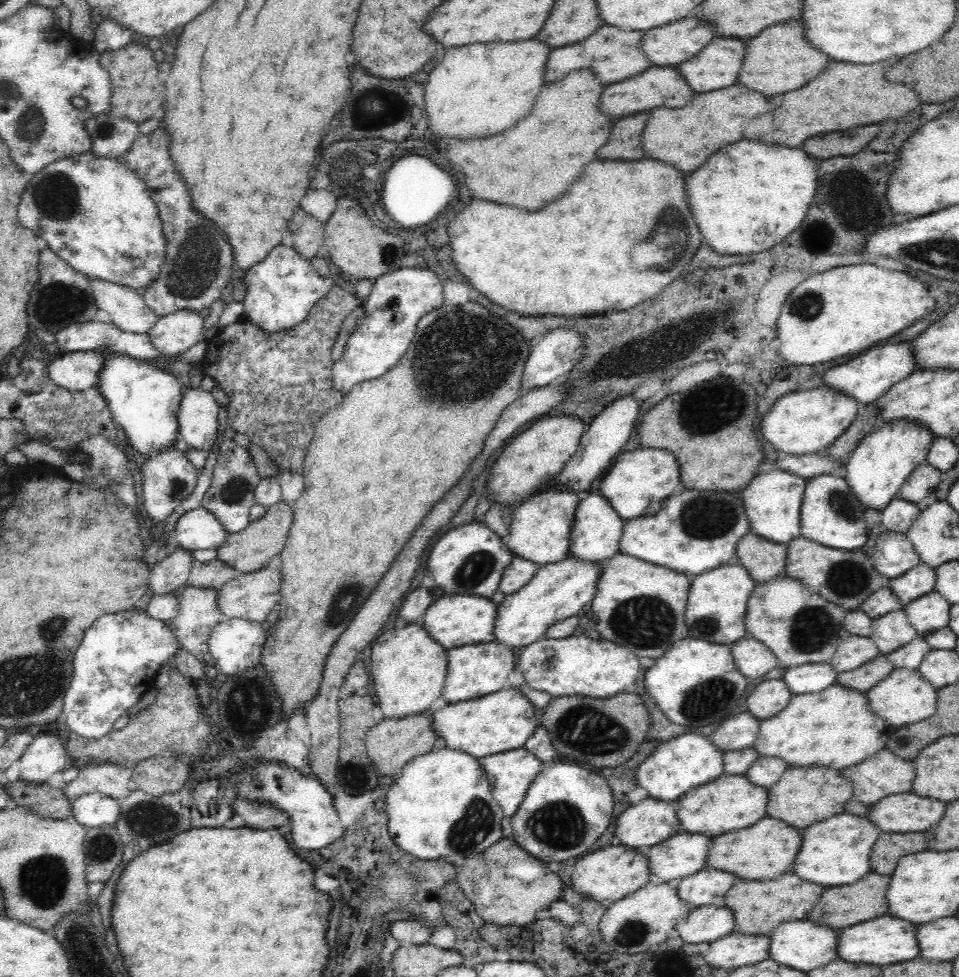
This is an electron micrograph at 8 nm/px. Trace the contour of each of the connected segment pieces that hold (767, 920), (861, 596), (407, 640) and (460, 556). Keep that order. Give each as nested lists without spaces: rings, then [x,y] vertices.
[[[792,872],[768,882],[737,877],[732,888],[729,888],[724,896],[724,906],[734,915],[733,933],[770,937],[779,924],[806,918],[806,913],[812,910],[822,892],[824,888],[820,884],[804,882]]]
[[[802,536],[788,544],[784,575],[795,578],[828,602],[841,606],[847,612],[860,609],[860,604],[866,598],[880,588],[887,587],[890,582],[888,577],[882,576],[876,570],[872,558],[862,550],[836,550]]]
[[[420,622],[391,629],[371,642],[371,672],[378,708],[388,719],[401,719],[430,712],[433,702],[442,694],[447,675],[446,649],[428,635]]]
[[[473,521],[450,529],[439,538],[430,550],[426,573],[432,575],[436,587],[442,589],[443,594],[480,595],[490,599],[499,591],[502,572],[513,557],[504,539],[484,523]]]

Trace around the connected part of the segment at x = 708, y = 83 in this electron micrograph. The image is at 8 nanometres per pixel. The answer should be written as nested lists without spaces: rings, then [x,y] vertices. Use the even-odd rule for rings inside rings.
[[[716,37],[692,60],[680,64],[678,72],[698,94],[732,86],[739,75],[744,48],[745,40]]]

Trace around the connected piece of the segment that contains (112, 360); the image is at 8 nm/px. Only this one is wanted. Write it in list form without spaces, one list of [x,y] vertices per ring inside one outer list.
[[[100,352],[100,355],[104,357],[104,366],[97,376],[98,389],[110,409],[112,420],[122,426],[132,448],[140,455],[175,448],[179,439],[176,412],[182,396],[180,379],[159,368],[156,361],[111,352]]]

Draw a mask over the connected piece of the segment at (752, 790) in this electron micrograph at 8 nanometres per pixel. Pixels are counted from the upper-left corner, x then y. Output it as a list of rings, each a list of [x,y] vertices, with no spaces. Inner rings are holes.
[[[720,775],[716,780],[693,788],[675,801],[676,817],[682,832],[717,837],[743,829],[766,817],[768,791],[757,787],[744,775]]]

